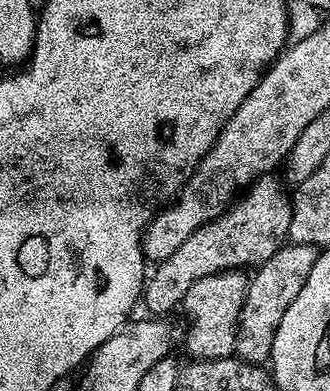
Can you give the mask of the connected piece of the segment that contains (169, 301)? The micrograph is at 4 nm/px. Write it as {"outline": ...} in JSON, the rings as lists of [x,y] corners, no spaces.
{"outline":[[[268,175],[258,176],[244,193],[245,200],[238,199],[232,207],[222,211],[217,219],[210,220],[208,224],[197,228],[195,234],[191,234],[191,238],[187,238],[187,242],[183,242],[183,246],[175,250],[175,254],[160,261],[154,272],[152,269],[143,288],[143,304],[153,311],[150,313],[165,314],[161,312],[171,311],[176,304],[178,307],[194,282],[207,274],[245,270],[248,269],[248,264],[259,266],[267,262],[271,254],[275,254],[275,250],[281,247],[288,237],[289,229],[285,226],[285,220],[291,222],[291,216],[285,216],[285,212],[293,212],[293,206],[291,204],[285,208],[291,200],[284,191],[278,196],[273,196],[273,200],[269,200],[273,183]]]}

